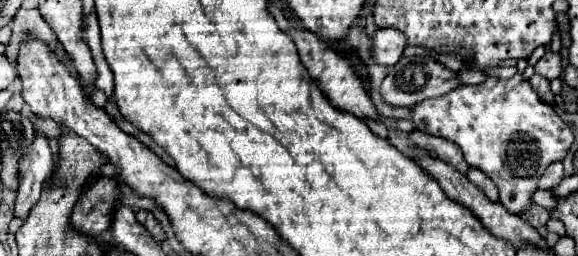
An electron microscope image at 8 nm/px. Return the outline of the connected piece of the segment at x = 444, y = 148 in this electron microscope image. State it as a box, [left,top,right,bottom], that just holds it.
[410,130,470,174]

